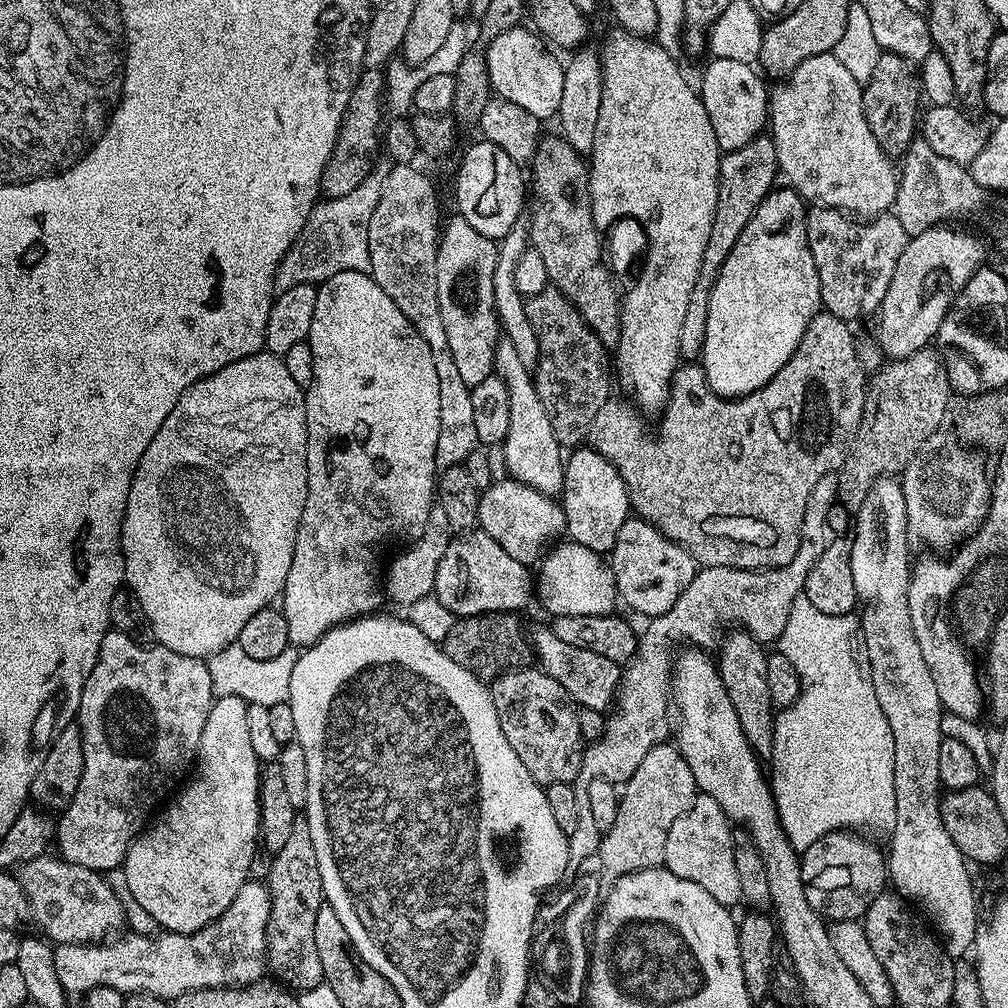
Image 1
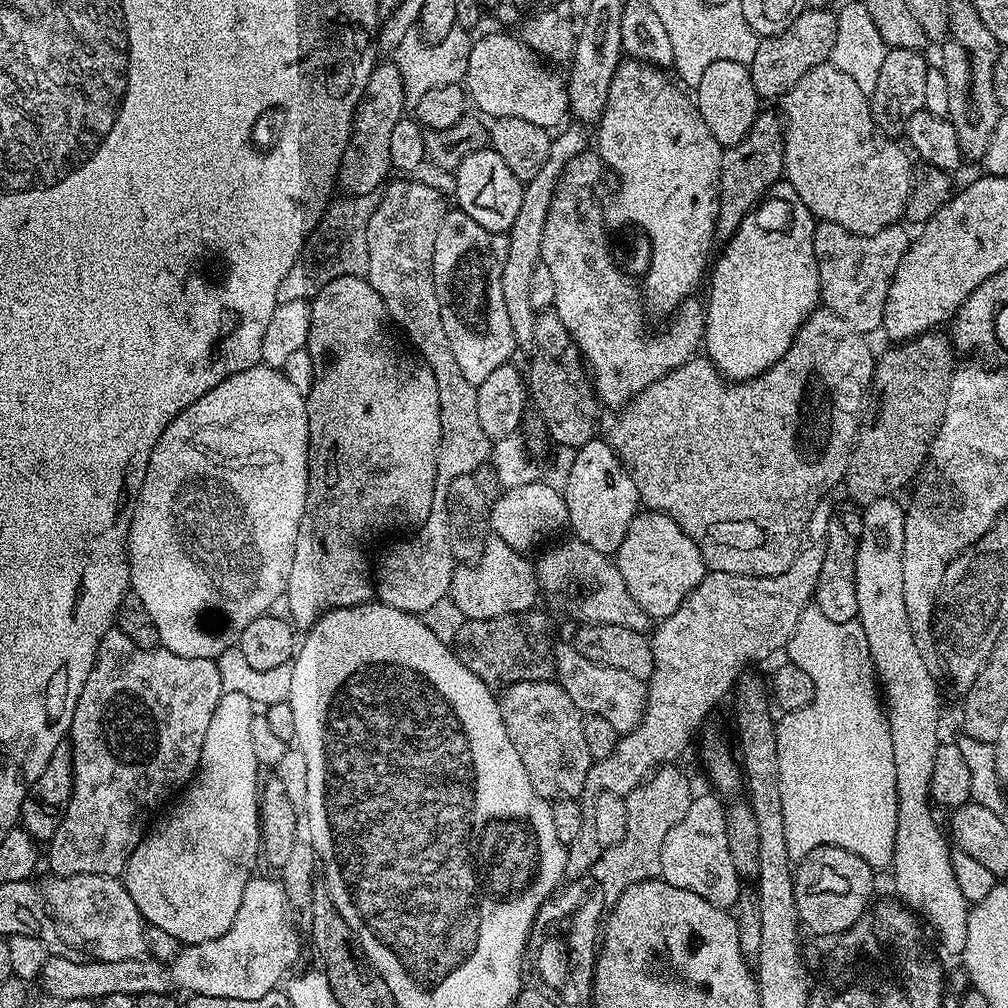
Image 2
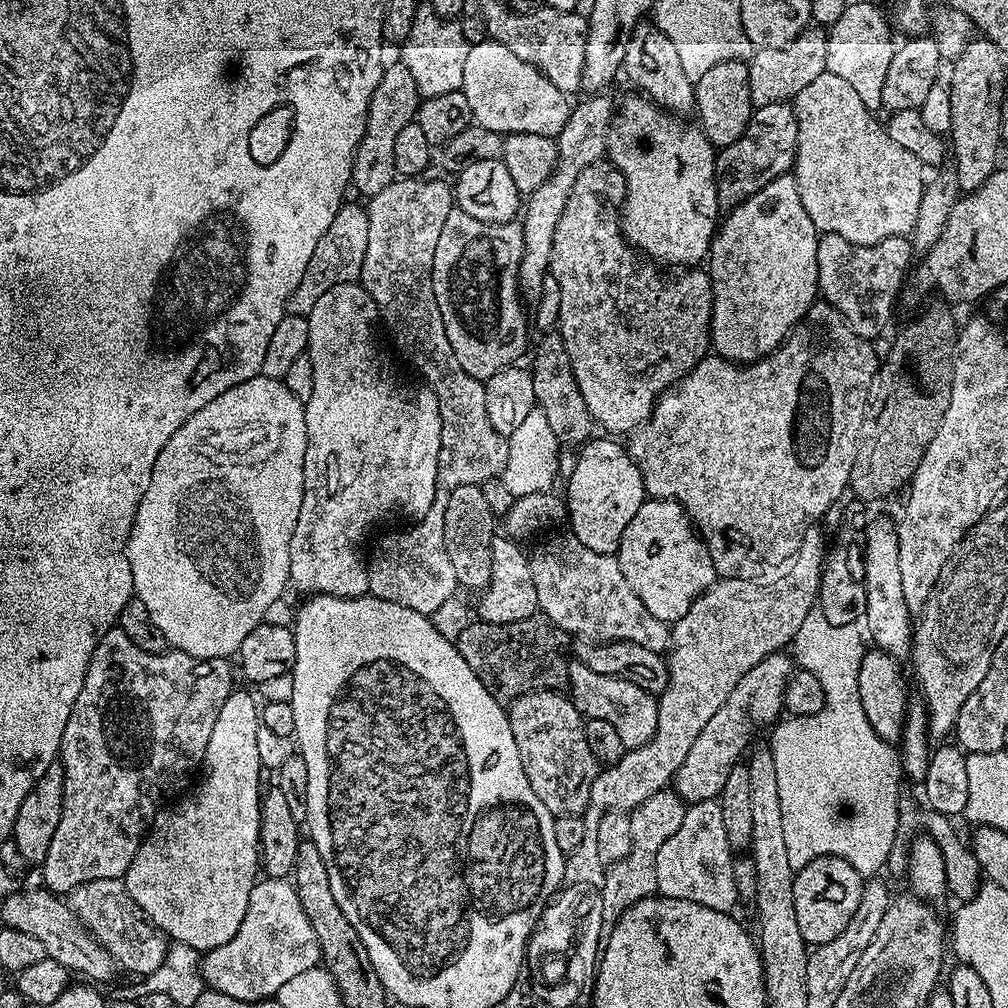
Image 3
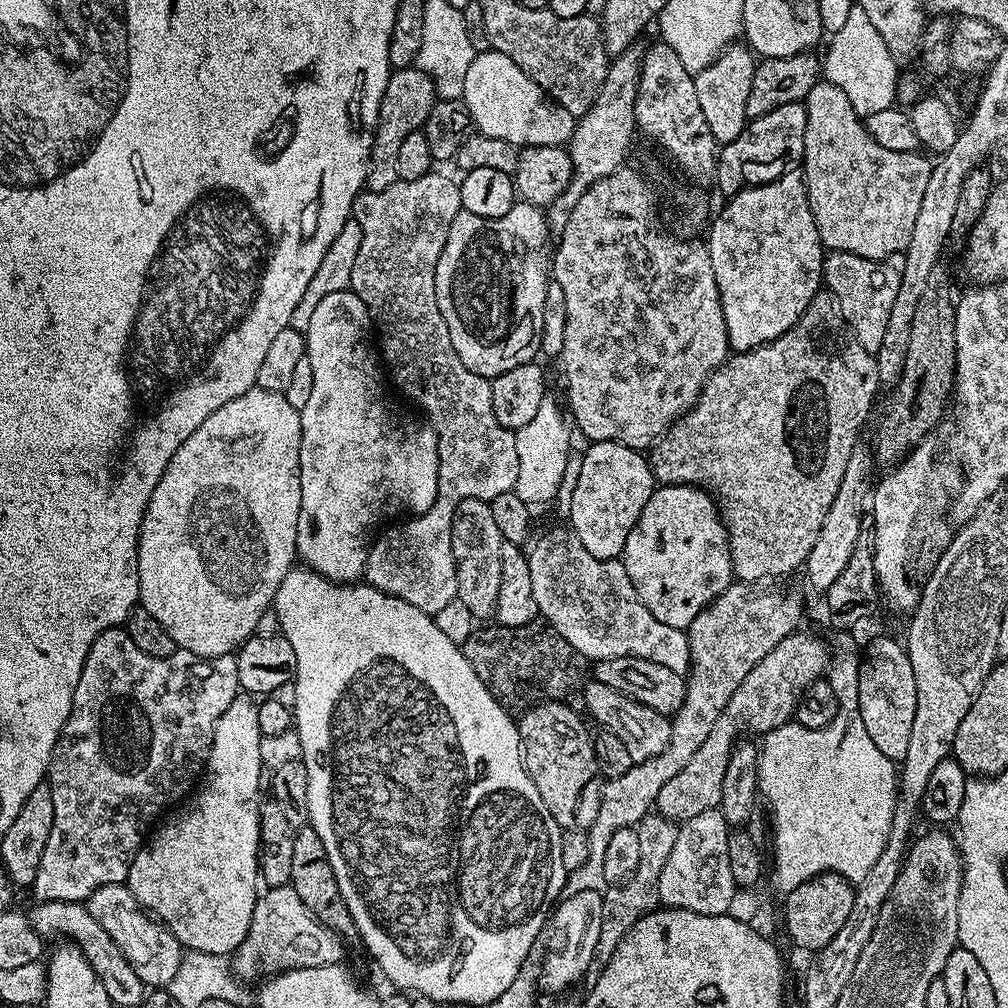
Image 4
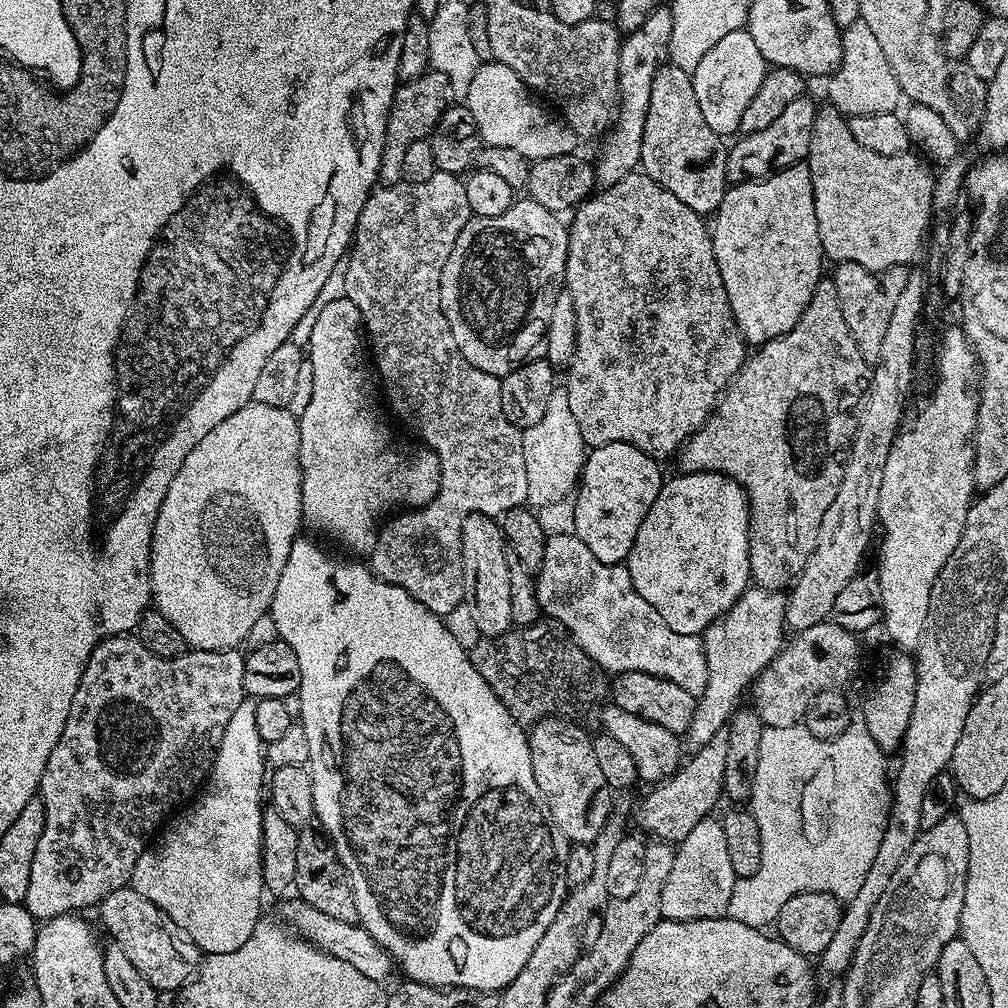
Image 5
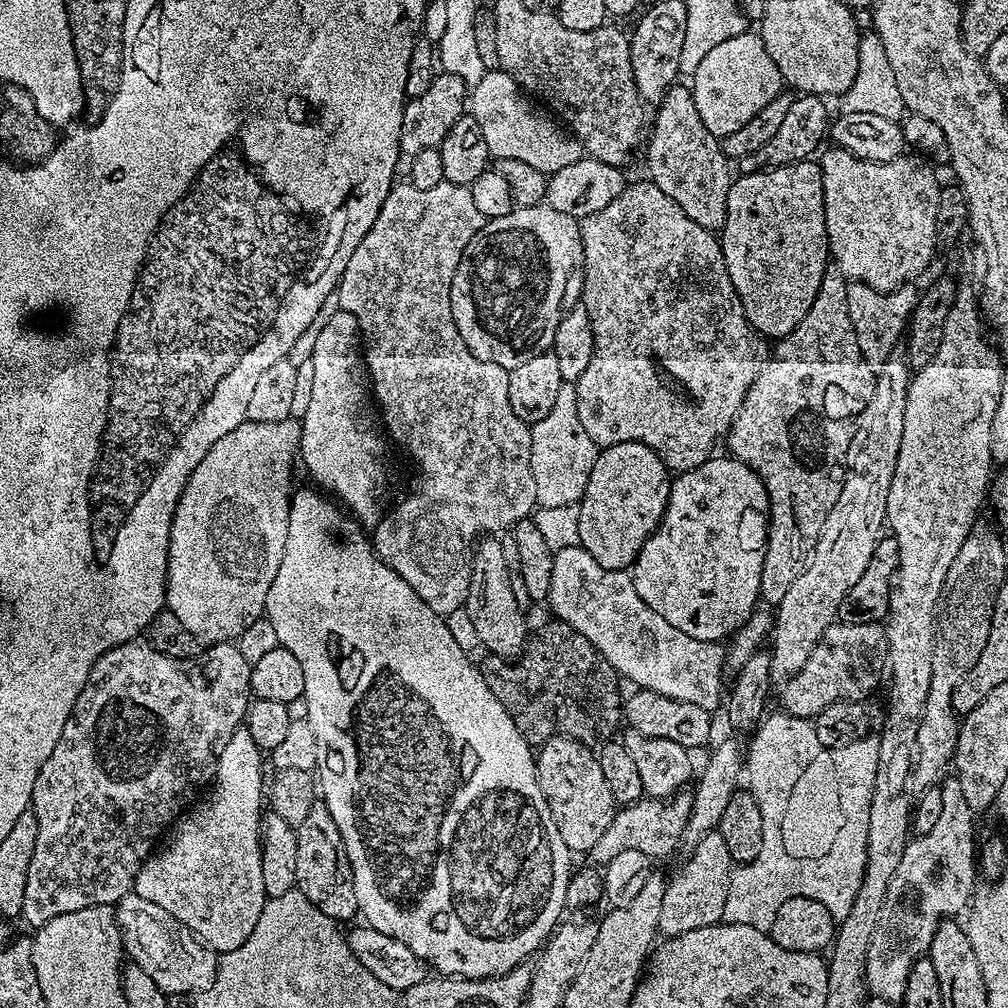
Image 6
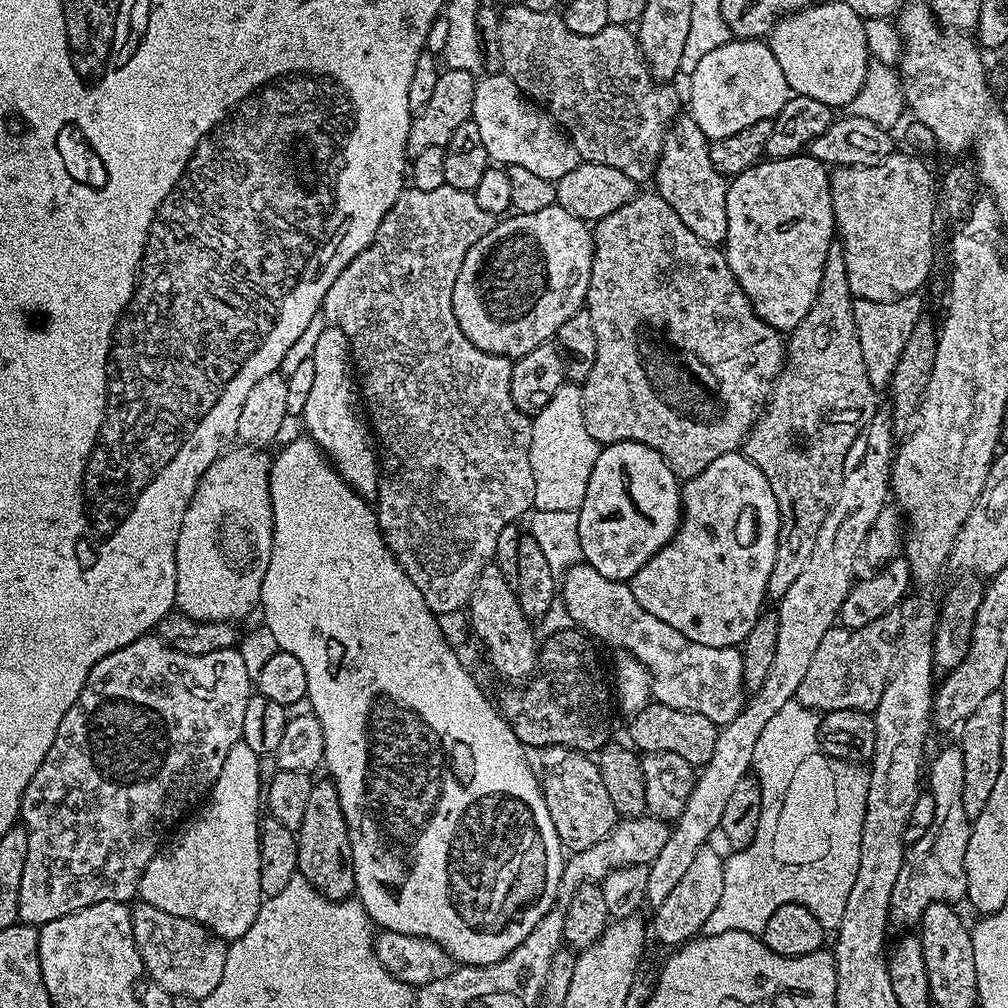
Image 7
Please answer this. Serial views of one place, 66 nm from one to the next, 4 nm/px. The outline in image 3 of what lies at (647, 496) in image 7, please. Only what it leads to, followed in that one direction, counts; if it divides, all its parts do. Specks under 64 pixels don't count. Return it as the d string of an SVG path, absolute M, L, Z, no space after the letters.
M592 438L579 449L577 465L573 474L566 480L568 486L567 523L572 523L571 535L582 542L582 546L590 546L595 552L615 553L622 542L622 533L634 514L638 514L638 506L646 499L642 474L632 461L627 447L623 443L615 444L615 439L596 440Z

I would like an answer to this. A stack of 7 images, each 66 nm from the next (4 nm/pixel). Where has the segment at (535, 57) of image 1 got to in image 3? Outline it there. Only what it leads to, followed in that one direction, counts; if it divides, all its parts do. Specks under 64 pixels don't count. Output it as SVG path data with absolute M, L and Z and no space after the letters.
M491 38L471 45L460 91L466 94L466 102L470 102L473 121L501 134L517 132L555 138L573 110L573 105L568 104L569 93L558 90L558 86L530 66L530 62L524 62L518 54Z

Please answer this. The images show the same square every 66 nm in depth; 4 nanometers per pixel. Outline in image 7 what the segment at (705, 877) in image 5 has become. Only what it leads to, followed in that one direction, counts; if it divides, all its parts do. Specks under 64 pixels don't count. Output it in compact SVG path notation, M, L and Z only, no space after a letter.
M705 846L694 854L694 862L686 869L686 875L674 886L674 891L662 902L660 908L655 909L650 928L664 944L679 946L687 944L697 934L704 932L704 923L710 914L714 914L714 906L718 906L718 898L722 898L722 878L724 877L725 857L719 856L712 846Z

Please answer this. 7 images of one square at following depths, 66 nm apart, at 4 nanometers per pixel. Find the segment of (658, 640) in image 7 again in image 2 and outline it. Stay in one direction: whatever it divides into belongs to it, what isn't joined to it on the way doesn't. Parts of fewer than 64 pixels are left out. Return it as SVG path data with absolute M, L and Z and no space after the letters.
M568 538L565 544L552 548L534 564L536 578L541 589L548 592L564 592L575 584L583 584L588 593L576 604L576 612L581 621L590 624L617 624L626 628L644 630L650 624L650 617L643 612L630 598L630 590L626 590L626 582L622 582L622 574L615 563L605 553L586 546L575 538Z

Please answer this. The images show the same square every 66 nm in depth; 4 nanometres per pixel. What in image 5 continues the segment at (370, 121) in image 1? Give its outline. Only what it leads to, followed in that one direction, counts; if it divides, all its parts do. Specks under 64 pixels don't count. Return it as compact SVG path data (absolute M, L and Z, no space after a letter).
M429 70L424 75L401 83L392 99L392 109L388 111L388 125L382 146L382 162L380 163L381 185L399 184L402 180L402 158L410 142L426 140L431 137L436 123L442 118L446 107L446 93L449 91L448 78L444 73Z

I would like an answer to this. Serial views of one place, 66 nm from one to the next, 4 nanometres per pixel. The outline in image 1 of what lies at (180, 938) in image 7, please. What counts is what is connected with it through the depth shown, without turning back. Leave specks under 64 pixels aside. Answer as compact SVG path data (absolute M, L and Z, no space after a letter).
M45 854L19 865L18 879L32 907L34 924L41 928L39 931L53 945L96 942L125 927L124 908L118 897L116 897L116 892L101 873L90 870L86 866L67 864L65 860L61 860L55 855Z

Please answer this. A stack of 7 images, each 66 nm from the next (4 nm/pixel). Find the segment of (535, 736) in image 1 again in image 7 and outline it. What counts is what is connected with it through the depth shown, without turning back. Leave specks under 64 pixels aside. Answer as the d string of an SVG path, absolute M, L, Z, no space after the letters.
M564 754L542 780L546 810L550 810L550 822L558 830L560 843L569 853L581 852L606 838L618 823L614 802L602 782L600 765L588 754Z

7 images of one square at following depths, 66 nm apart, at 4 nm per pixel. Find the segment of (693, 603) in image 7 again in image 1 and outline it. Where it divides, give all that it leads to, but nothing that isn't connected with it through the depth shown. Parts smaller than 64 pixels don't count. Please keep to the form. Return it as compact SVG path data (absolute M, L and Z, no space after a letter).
M629 518L622 526L622 530L618 530L618 538L610 553L610 565L616 579L617 597L623 602L625 600L634 611L641 612L644 618L666 614L666 610L670 610L670 606L674 606L674 602L678 602L682 590L686 590L686 586L690 586L690 582L698 571L696 560L682 545L675 544L650 522L639 518Z

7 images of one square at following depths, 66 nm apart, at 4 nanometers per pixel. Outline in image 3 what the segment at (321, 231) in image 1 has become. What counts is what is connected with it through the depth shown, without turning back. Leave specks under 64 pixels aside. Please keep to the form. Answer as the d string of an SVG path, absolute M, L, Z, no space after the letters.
M345 202L341 204L338 214L334 218L334 222L330 222L330 230L326 230L326 234L322 234L322 238L318 242L318 246L314 248L314 254L310 258L310 262L306 266L306 274L302 274L302 282L298 282L298 286L294 290L290 301L290 312L294 316L304 316L314 306L314 302L318 302L318 298L322 294L326 294L326 290L330 290L330 286L338 286L339 284L351 284L359 281L360 271L362 270L362 258L366 258L366 246L368 245L368 210L363 203L351 204Z

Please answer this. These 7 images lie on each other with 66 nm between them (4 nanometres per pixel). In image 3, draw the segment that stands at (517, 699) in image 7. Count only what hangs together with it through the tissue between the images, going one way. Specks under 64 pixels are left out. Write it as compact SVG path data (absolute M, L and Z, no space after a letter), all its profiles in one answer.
M543 614L501 624L476 618L458 634L454 643L462 658L466 658L466 666L478 674L486 690L501 702L511 702L527 692L560 690L567 685L569 637Z

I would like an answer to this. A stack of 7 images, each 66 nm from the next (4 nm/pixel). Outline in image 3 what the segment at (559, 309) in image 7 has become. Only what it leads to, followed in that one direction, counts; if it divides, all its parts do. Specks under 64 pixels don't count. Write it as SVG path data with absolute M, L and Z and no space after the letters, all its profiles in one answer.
M453 206L450 214L446 214L446 222L442 225L442 234L434 250L434 298L442 314L442 326L446 326L446 338L450 338L450 347L454 349L454 358L458 358L458 366L479 380L489 380L502 369L513 367L519 361L516 359L528 348L530 320L524 317L524 308L520 305L520 263L523 253L522 223L519 219L491 224L474 218L474 214L466 214L466 210L459 206Z

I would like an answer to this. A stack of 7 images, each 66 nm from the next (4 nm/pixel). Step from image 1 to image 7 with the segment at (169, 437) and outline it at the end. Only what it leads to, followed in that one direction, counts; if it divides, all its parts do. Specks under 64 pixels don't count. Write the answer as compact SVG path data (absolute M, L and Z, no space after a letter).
M239 446L231 452L225 451L206 470L206 474L200 479L196 493L192 496L190 506L182 518L182 530L178 534L176 543L176 569L178 570L178 586L176 587L176 608L195 620L205 620L211 624L225 622L237 622L243 616L248 616L252 611L257 611L260 595L262 594L262 578L266 578L266 566L270 566L270 554L274 542L274 526L272 525L272 498L269 484L270 456L267 451L253 450L248 446Z

